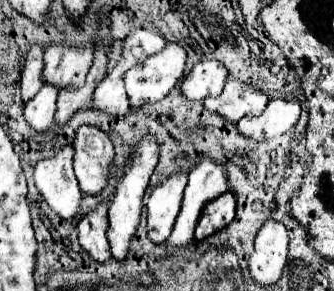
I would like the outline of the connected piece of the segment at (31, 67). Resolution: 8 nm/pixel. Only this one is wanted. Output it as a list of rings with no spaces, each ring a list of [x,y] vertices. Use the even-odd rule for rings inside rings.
[[[33,43],[27,51],[25,67],[21,73],[23,101],[29,101],[29,97],[33,97],[33,93],[37,93],[37,89],[41,89],[41,85],[43,85],[43,45]]]

